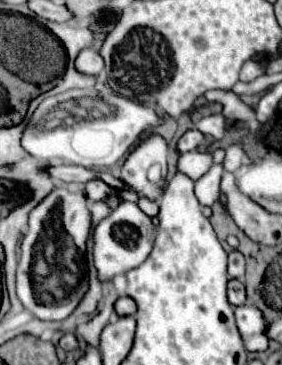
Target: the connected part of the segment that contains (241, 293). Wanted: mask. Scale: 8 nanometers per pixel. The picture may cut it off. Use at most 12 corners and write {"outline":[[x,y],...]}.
{"outline":[[229,280],[227,296],[233,306],[245,304],[245,286]]}

